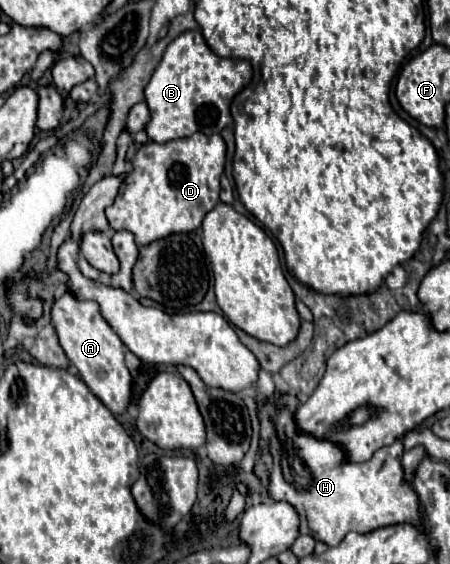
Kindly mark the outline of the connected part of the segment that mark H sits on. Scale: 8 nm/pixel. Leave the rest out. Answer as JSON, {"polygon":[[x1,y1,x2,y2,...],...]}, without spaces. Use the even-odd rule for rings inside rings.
{"polygon":[[283,393,275,401,267,397,257,405,257,415,261,423,261,445,269,447,273,457,269,493,275,501,287,501,297,509,301,515,301,533,313,535,315,541,337,545,349,531,369,533,395,523,423,527,417,493,403,479,401,439,375,451,369,461,353,463,339,443,317,439,297,427,295,411,299,403,299,397,291,393],[275,403,283,407,277,409]]}

